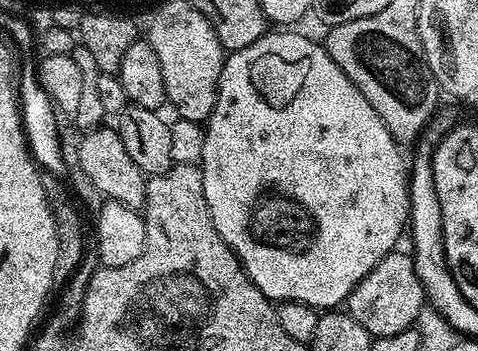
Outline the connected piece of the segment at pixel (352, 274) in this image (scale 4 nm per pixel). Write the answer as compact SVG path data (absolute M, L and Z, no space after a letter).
M269 31L265 33L262 39L258 39L254 43L250 43L250 47L242 47L235 51L229 52L224 59L222 67L222 75L220 76L220 86L218 87L218 95L216 96L216 106L214 111L208 117L206 128L204 129L204 146L202 147L202 159L200 165L204 174L204 194L206 195L206 203L208 204L208 214L212 216L214 227L218 231L218 235L222 235L222 239L228 244L240 258L245 271L248 272L248 278L254 283L254 287L258 287L258 291L262 291L262 295L266 295L269 301L273 303L283 303L286 301L297 301L303 305L310 305L317 311L332 311L337 307L343 306L348 300L348 296L354 291L354 287L366 275L370 275L370 271L374 271L374 267L382 260L387 253L393 252L397 248L396 245L400 241L400 236L405 236L406 226L410 221L410 206L408 203L408 182L410 180L410 169L406 164L406 157L400 154L401 146L398 144L392 132L386 127L386 123L382 123L382 119L378 119L378 111L374 111L374 107L370 107L370 103L366 103L366 95L362 95L362 91L358 91L358 87L354 87L354 83L350 83L350 79L346 79L346 75L342 71L342 67L338 67L338 63L334 63L334 59L330 59L330 55L325 51L323 44L319 40L311 41L308 37L303 37L300 33L292 33L296 31Z

